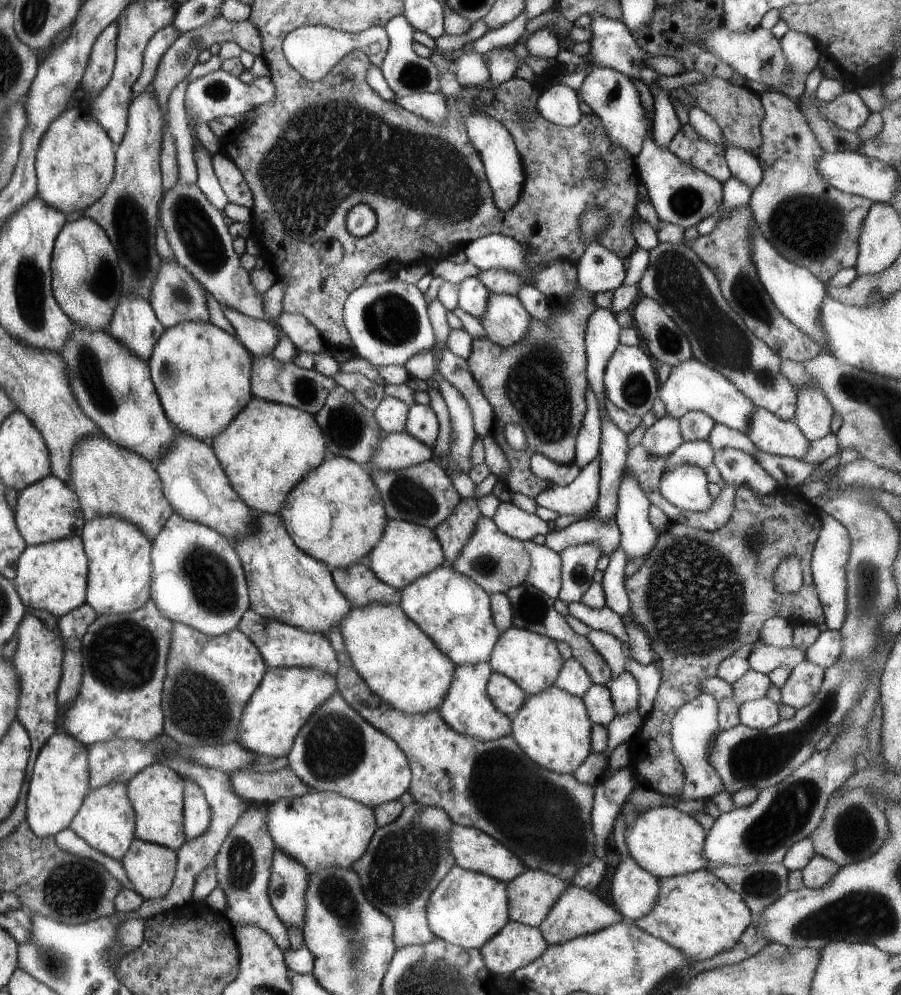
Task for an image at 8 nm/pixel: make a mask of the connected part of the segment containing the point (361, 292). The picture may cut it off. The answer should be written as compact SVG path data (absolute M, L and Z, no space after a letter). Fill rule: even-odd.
M392 279L380 284L359 286L346 299L343 320L355 354L374 366L404 365L412 356L430 350L435 343L434 328L428 314L428 300L416 285Z

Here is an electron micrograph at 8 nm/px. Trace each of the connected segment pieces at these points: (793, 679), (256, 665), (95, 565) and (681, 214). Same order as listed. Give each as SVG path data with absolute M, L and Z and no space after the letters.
M804 661L797 664L781 688L781 703L788 704L796 710L810 704L824 682L824 673L825 669L811 662Z
M174 622L162 688L164 733L188 748L234 742L244 706L260 686L266 670L256 645L237 628L220 636L208 636L182 622Z
M98 516L82 527L82 542L88 558L86 602L98 615L130 613L151 598L152 543L132 522L116 516Z
M648 134L642 144L642 152L635 156L638 177L646 184L654 210L664 222L676 224L683 229L712 216L722 205L722 185L716 178L692 168L690 164L676 158L667 148L654 144L653 134Z

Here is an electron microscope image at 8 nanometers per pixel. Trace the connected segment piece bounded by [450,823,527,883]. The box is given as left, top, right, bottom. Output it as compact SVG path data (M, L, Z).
M454 823L452 830L450 830L450 850L452 850L452 856L456 858L456 866L463 868L465 871L489 876L500 882L509 883L527 869L524 862L514 852L508 850L504 844L500 844L498 840L477 828Z

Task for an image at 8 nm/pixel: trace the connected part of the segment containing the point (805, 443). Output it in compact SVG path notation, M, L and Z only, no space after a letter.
M757 407L752 416L748 436L758 449L771 455L804 458L810 448L810 441L795 421L780 420L762 407Z

